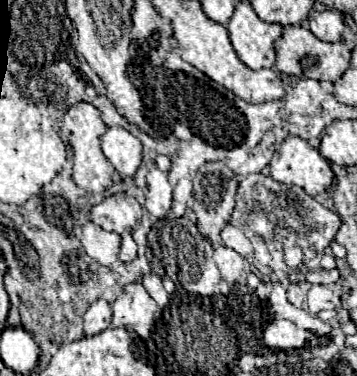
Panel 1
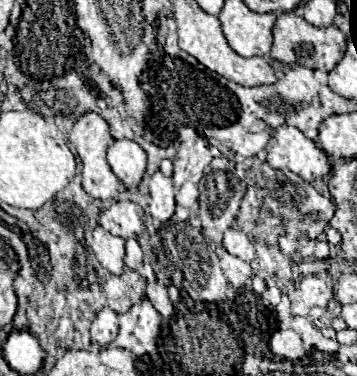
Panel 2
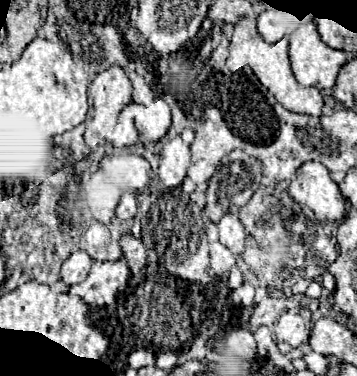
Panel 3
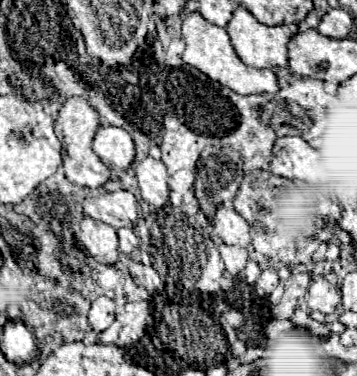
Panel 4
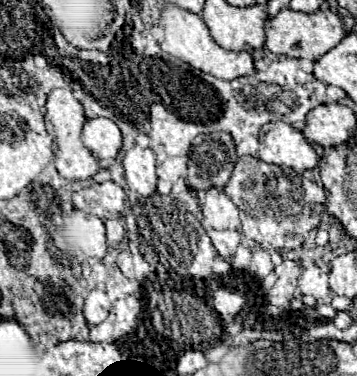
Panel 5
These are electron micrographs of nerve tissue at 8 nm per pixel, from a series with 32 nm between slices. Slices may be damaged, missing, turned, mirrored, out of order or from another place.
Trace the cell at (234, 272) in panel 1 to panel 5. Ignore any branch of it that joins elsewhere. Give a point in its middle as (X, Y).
(225, 242)

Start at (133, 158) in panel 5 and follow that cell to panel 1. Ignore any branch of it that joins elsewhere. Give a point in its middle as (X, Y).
(160, 200)

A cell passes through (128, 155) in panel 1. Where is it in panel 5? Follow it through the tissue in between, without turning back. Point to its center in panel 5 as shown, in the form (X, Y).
(103, 137)

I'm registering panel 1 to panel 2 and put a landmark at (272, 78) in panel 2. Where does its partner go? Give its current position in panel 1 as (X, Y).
(278, 91)

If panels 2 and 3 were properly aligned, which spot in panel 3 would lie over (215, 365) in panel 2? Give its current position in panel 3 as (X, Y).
(164, 340)

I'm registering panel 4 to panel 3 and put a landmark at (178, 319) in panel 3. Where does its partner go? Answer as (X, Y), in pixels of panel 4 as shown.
(212, 333)

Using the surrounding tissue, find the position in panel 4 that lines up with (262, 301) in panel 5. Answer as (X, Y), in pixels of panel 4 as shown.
(267, 317)

